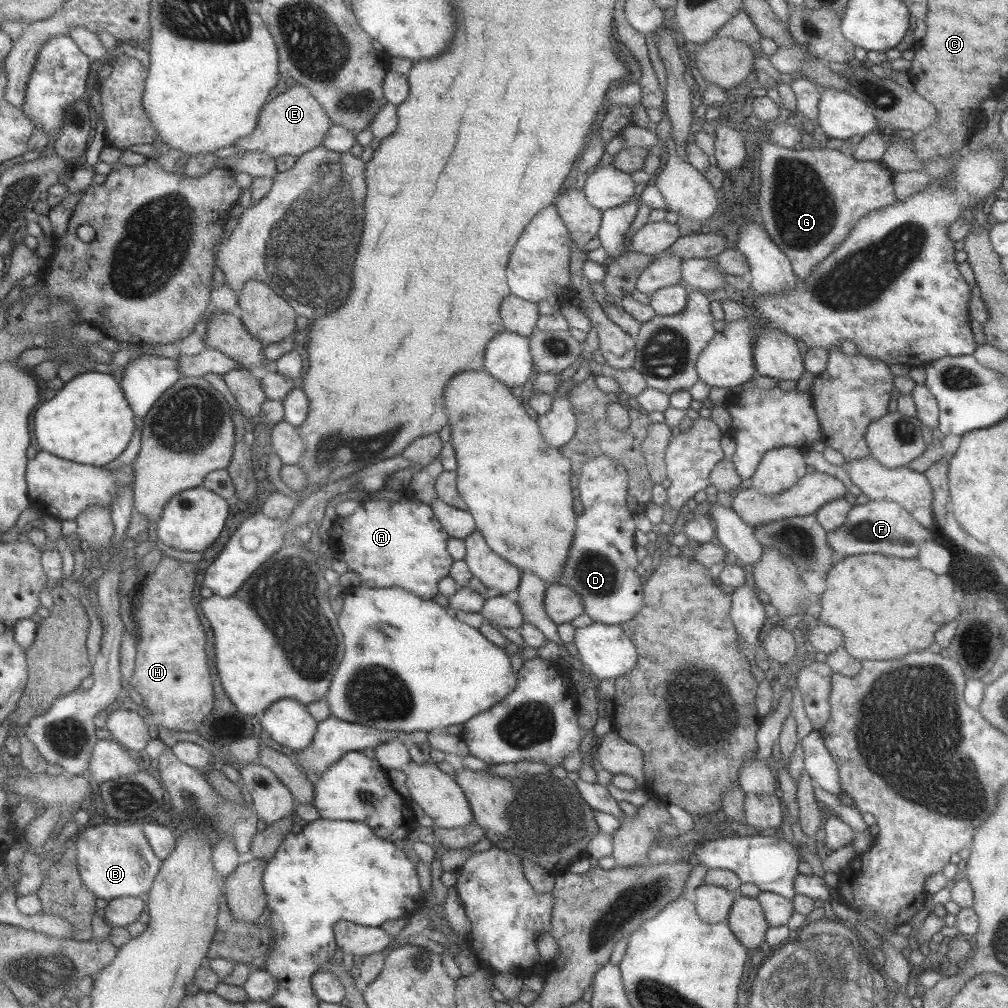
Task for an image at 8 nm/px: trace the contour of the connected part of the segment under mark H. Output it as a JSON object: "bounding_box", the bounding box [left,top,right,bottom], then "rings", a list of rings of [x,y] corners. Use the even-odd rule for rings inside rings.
{"bounding_box":[129,556,214,731],"rings":[[[164,556],[155,572],[141,584],[137,592],[137,624],[141,635],[136,646],[135,671],[129,680],[129,686],[141,694],[149,711],[153,713],[156,726],[178,731],[198,730],[214,704],[212,674],[208,670],[206,656],[206,634],[196,608],[192,605],[194,576],[196,568],[192,564]]]}

